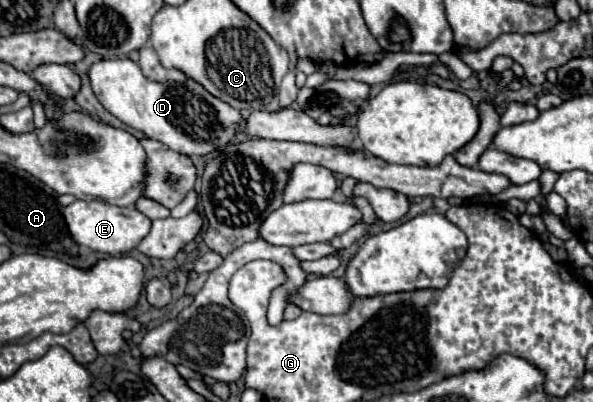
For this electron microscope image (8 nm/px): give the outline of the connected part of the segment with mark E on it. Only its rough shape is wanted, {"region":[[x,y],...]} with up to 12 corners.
{"region":[[74,201],[72,239],[108,255],[138,247],[152,221],[136,207]]}

